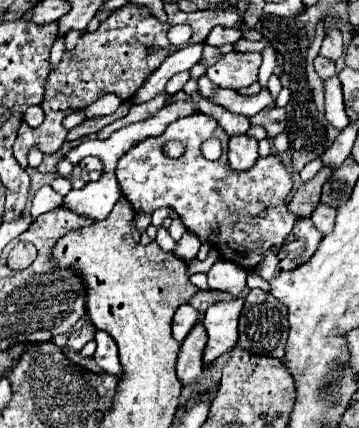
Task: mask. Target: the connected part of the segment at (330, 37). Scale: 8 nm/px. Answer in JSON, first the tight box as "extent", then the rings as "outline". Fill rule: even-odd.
{"extent":[320,26,342,60],"outline":[[[336,26],[328,28],[320,46],[320,56],[330,60],[338,60],[342,56],[342,32]]]}

